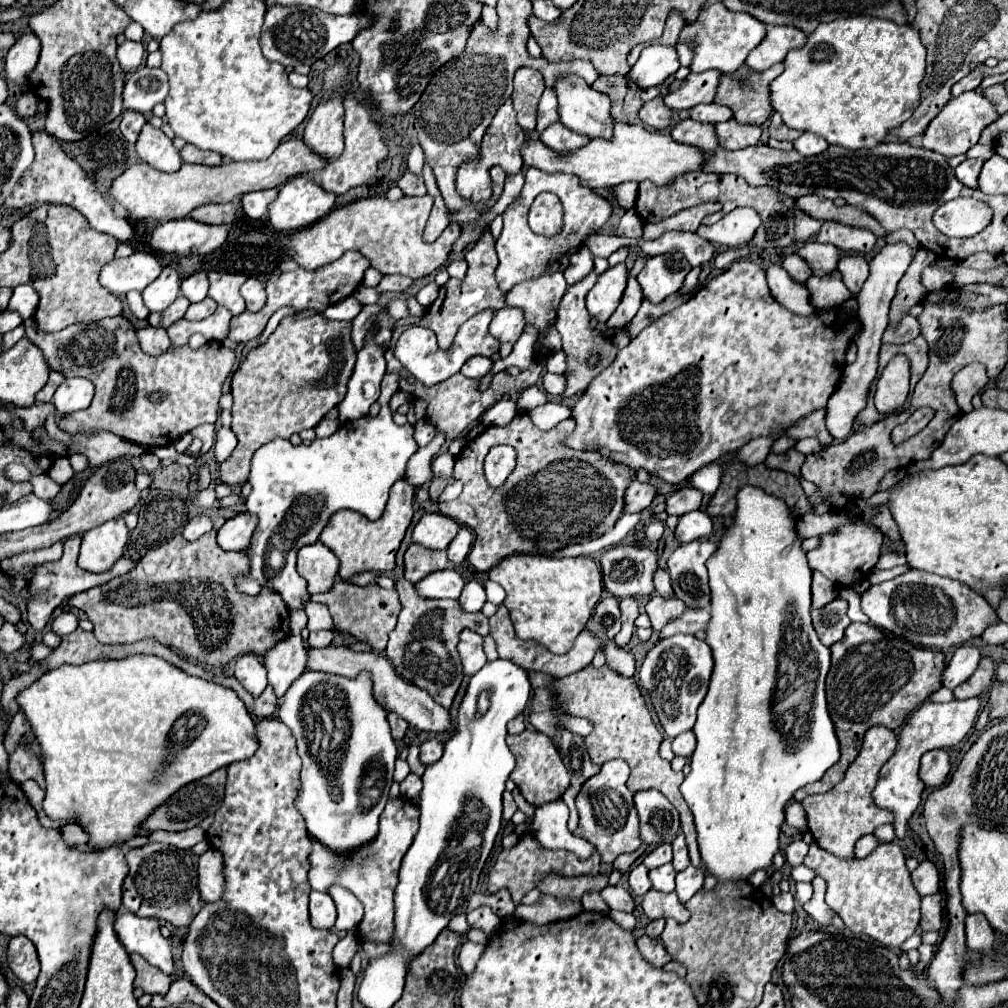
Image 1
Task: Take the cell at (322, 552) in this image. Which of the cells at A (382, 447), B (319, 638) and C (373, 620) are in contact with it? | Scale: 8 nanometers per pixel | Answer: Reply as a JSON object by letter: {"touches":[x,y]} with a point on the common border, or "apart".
{"A":{"touches":[297,569]},"B":"apart","C":{"touches":[325,591]}}

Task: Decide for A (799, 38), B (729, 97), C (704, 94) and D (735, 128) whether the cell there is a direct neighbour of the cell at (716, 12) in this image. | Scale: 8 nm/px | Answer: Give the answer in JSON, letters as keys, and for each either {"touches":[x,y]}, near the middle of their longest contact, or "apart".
{"A":{"touches":[757,46]},"B":{"touches":[734,70]},"C":{"touches":[708,70]},"D":"apart"}

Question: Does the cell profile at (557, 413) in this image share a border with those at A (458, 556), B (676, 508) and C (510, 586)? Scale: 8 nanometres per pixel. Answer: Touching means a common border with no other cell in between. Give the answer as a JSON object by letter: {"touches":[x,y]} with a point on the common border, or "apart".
{"A":"apart","B":"apart","C":"apart"}

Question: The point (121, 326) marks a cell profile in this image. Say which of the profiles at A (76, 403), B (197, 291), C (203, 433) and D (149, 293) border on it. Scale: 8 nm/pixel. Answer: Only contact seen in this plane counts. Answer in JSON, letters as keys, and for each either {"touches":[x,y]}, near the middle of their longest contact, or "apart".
{"A":{"touches":[92,398]},"B":"apart","C":{"touches":[202,424]},"D":"apart"}

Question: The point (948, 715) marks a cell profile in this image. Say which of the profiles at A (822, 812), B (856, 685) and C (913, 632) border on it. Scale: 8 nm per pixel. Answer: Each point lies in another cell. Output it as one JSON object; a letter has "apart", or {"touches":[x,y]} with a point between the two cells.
{"A":{"touches":[877,783]},"B":{"touches":[912,712]},"C":"apart"}

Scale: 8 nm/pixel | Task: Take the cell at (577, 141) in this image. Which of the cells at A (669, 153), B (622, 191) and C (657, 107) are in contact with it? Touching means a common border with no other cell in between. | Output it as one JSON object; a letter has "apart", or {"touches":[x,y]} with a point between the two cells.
{"A":{"touches":[558,151]},"B":"apart","C":"apart"}

